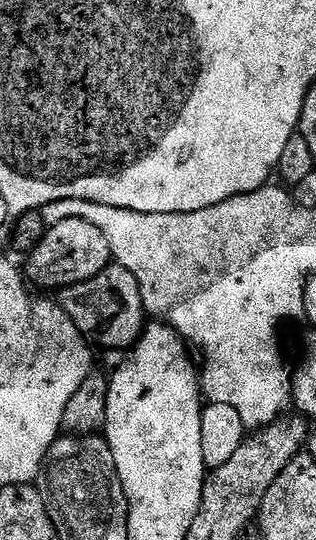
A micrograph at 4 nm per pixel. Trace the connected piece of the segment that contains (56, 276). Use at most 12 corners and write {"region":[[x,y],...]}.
{"region":[[97,225],[47,227],[26,261],[32,288],[59,293],[112,262]]}

